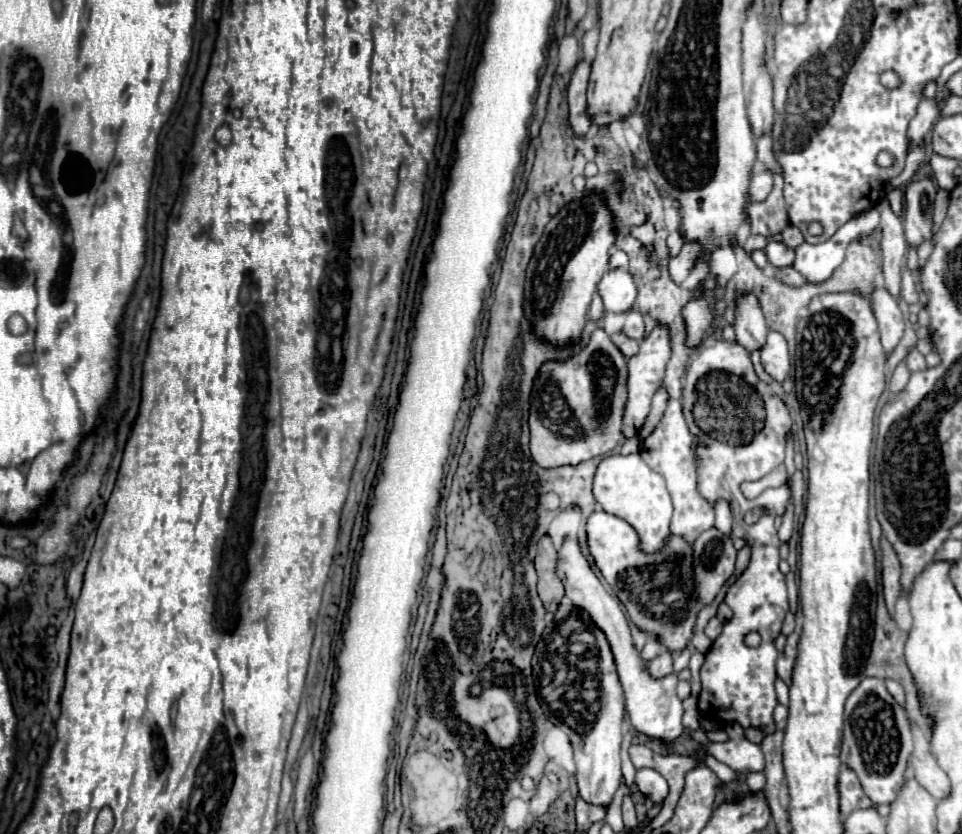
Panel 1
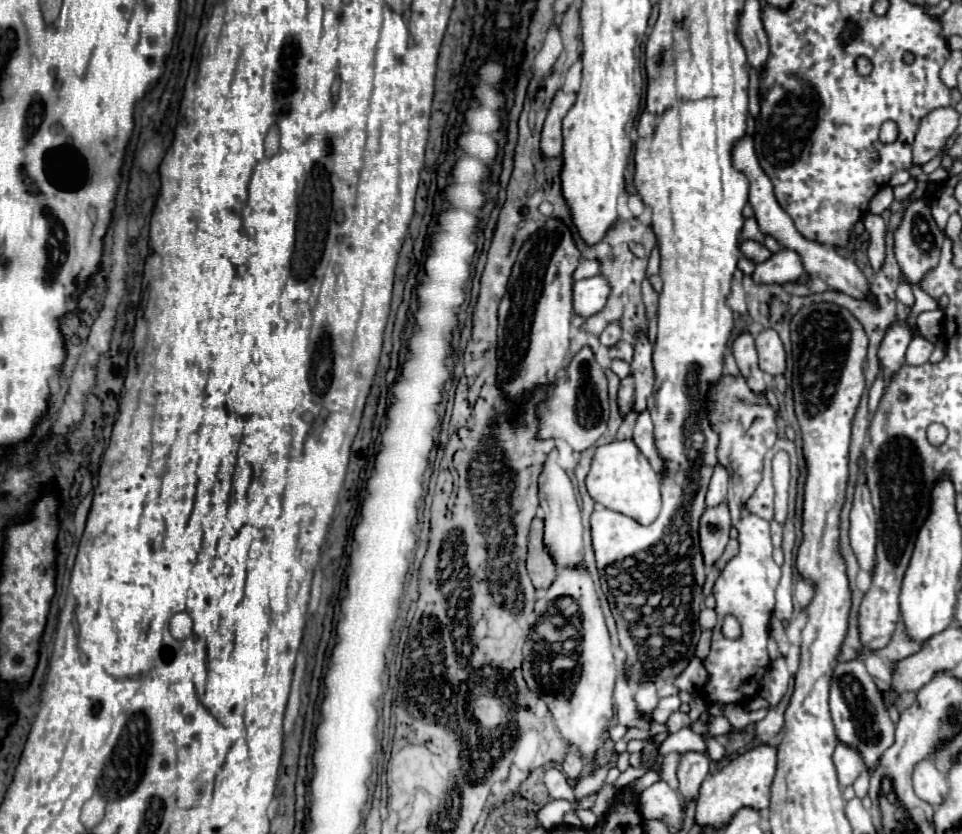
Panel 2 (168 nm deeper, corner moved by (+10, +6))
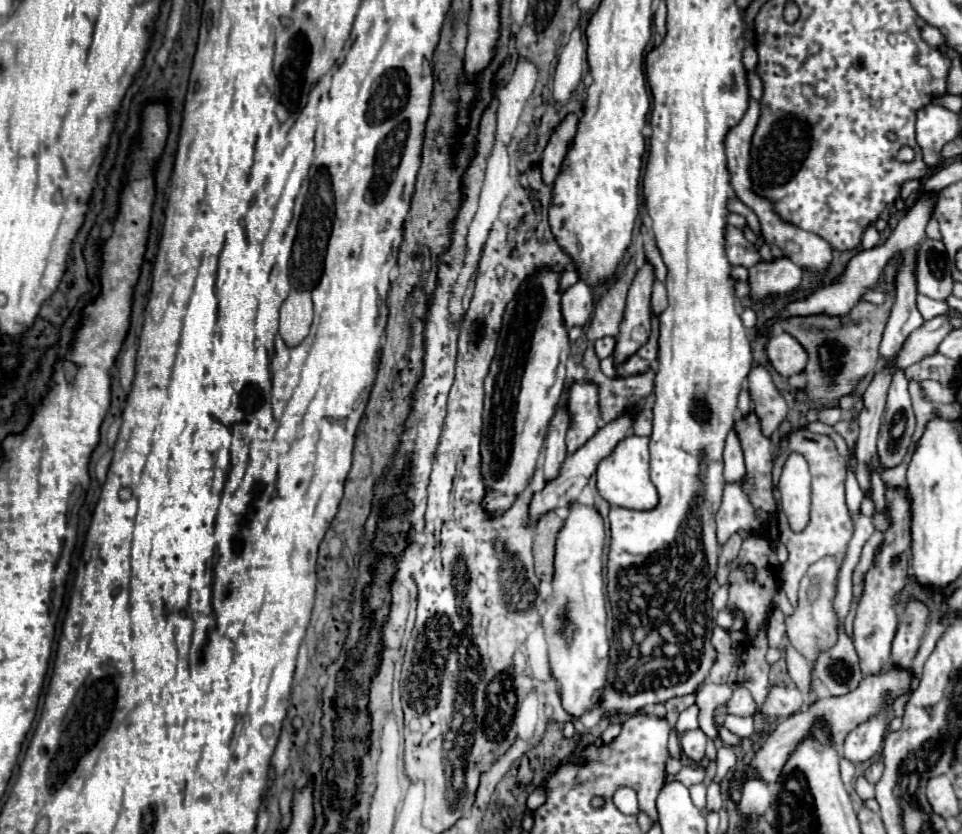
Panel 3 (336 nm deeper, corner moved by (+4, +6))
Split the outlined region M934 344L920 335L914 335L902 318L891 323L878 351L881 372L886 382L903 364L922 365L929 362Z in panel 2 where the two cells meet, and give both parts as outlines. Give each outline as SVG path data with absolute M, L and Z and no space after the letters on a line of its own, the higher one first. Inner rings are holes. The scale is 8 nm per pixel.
M902 318L891 323L886 331L886 336L882 341L878 351L881 372L883 372L886 382L905 364L906 348L909 347L913 339L913 332Z
M914 335L909 347L906 348L905 364L917 366L929 362L934 346L928 339L920 335Z

